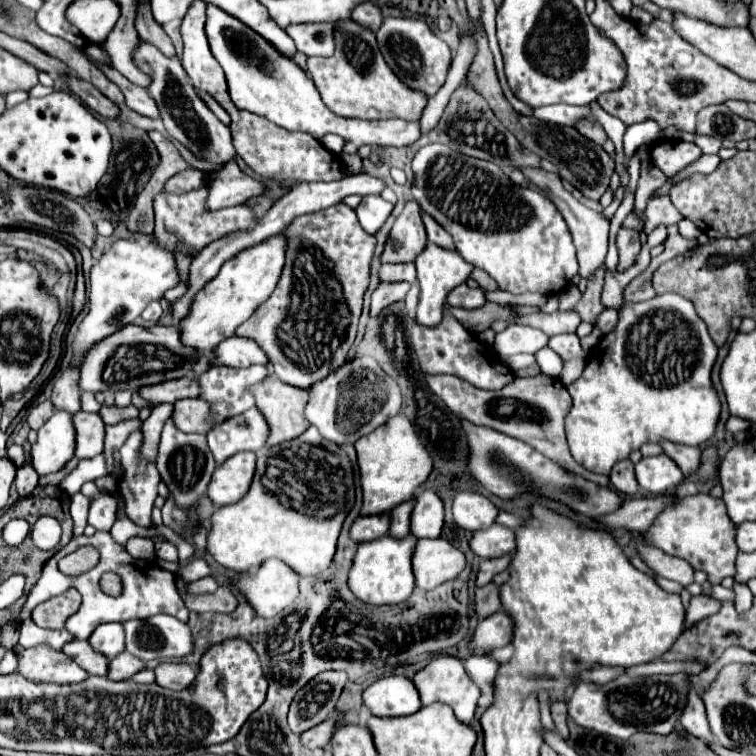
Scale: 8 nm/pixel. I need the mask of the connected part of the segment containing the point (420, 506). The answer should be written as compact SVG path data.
M425 489L415 503L411 515L411 535L417 539L421 537L439 537L443 529L443 501L433 489Z

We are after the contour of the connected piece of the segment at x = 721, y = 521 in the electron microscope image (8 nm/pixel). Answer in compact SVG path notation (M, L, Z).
M707 493L675 497L675 501L655 517L653 525L643 531L643 539L667 555L685 559L695 571L707 573L711 585L721 583L725 577L735 577L735 559L739 553L735 549L735 525L725 513L725 503Z

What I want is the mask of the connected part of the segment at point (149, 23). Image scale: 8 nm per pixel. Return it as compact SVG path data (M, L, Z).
M139 3L139 9L137 9L137 33L145 41L155 43L157 49L161 49L165 55L175 55L175 49L173 49L171 39L167 37L167 33L151 17L149 3Z

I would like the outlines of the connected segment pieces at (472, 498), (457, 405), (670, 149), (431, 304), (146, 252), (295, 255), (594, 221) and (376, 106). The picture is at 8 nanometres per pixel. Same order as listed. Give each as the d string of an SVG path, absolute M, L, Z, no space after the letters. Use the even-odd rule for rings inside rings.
M463 491L463 493L455 495L453 517L461 529L467 529L467 531L487 529L489 525L495 523L497 513L499 513L499 509L487 497L479 495L479 493Z
M425 375L425 381L429 389L443 399L443 403L457 415L465 417L467 421L475 425L485 425L497 431L503 431L509 437L515 437L519 441L529 443L533 449L543 453L547 459L555 461L563 469L577 473L593 483L607 485L607 477L595 475L587 469L583 469L569 453L567 441L565 441L565 429L563 421L571 409L571 397L565 389L565 385L557 377L549 375L537 375L537 377L527 377L527 379L515 379L509 385L505 385L499 391L483 391L473 387L471 383L455 377L455 375Z
M663 139L663 141L659 141L651 151L651 161L653 161L653 165L657 165L667 175L667 181L654 194L656 196L669 194L673 177L679 171L683 171L687 165L697 161L699 157L701 157L701 149L695 143L687 143L683 139Z
M427 243L427 247L417 255L415 267L417 267L419 285L421 285L417 323L423 327L437 327L439 321L443 319L443 303L445 303L449 291L455 289L457 285L465 283L469 273L473 271L473 267L467 265L467 261L463 261L463 257L459 257L459 253L455 253L453 249L445 249L445 247L433 245L433 243Z
M115 241L109 251L101 255L101 259L91 267L91 289L89 289L89 313L79 323L79 329L73 339L73 357L67 369L55 381L51 401L55 409L77 413L81 409L81 389L79 389L79 373L81 363L87 351L99 343L101 339L117 333L121 327L133 323L143 309L163 297L163 293L179 283L175 257L165 249L159 249L155 241L149 245L139 245L135 241Z
M337 203L319 213L303 215L291 221L283 231L287 239L287 261L281 279L271 297L255 309L255 313L235 329L235 335L253 339L267 355L275 375L289 385L309 389L319 379L341 367L347 359L357 333L357 323L363 305L363 293L369 283L369 265L375 249L375 237L369 235L357 221L357 215L345 203Z
M523 167L519 169L533 185L537 185L555 205L557 209L563 213L569 229L571 229L571 235L573 235L573 241L575 241L575 247L577 247L577 259L579 259L579 275L583 279L589 279L605 261L605 253L607 253L607 241L609 241L609 221L601 215L601 213L595 213L591 211L589 207L581 205L563 185L561 185L561 177L557 173L549 173L549 171L543 171L543 169L537 169L537 167Z
M353 19L335 21L333 27L335 53L331 57L309 57L309 75L315 87L321 93L323 103L341 117L357 117L357 119L405 119L419 121L421 111L427 105L427 97L423 93L413 93L407 89L395 73L391 73L389 65L383 61L375 33Z

